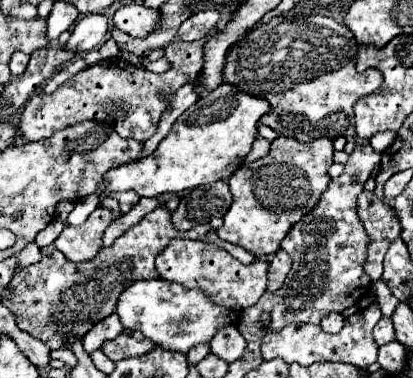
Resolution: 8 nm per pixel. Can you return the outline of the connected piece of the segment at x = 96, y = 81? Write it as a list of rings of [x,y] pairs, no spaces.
[[[218,27],[210,29],[206,37],[190,43],[176,37],[166,47],[166,61],[170,63],[170,69],[164,73],[150,73],[120,57],[86,67],[84,71],[68,79],[64,85],[60,85],[54,93],[32,95],[20,119],[20,133],[26,141],[40,141],[70,125],[98,121],[114,127],[114,131],[118,131],[124,139],[150,139],[158,127],[162,109],[166,107],[164,93],[174,93],[174,89],[180,89],[182,85],[186,85],[186,81],[194,81],[194,77],[198,77],[204,65],[204,47],[212,37],[216,37],[216,33]]]

